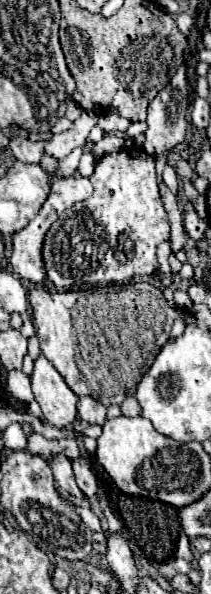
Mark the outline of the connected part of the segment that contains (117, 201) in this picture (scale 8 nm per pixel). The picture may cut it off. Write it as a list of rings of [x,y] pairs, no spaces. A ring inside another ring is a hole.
[[[120,150],[104,156],[94,174],[90,176],[94,194],[88,200],[82,200],[68,208],[48,230],[42,256],[46,262],[48,280],[58,286],[70,290],[76,286],[110,286],[110,284],[130,284],[134,278],[150,276],[158,270],[156,248],[170,236],[170,222],[164,210],[164,204],[158,194],[158,180],[154,158],[142,150]]]

